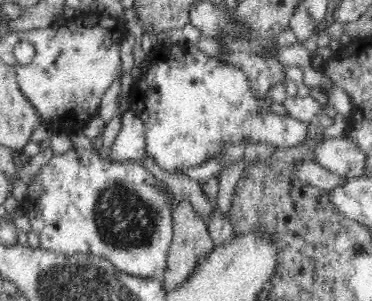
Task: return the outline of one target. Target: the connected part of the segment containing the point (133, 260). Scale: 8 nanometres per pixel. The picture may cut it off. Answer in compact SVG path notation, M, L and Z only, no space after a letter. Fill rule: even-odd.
M74 148L68 150L58 156L52 156L51 159L41 167L37 172L33 181L27 185L27 197L22 205L31 213L31 225L33 231L40 238L40 248L57 252L60 254L69 254L74 256L97 256L108 260L112 266L124 273L138 278L158 278L162 279L164 270L167 267L169 247L173 241L173 206L166 200L164 190L160 190L160 180L148 172L139 162L124 161L124 162L109 162L106 158L102 158L93 148Z

